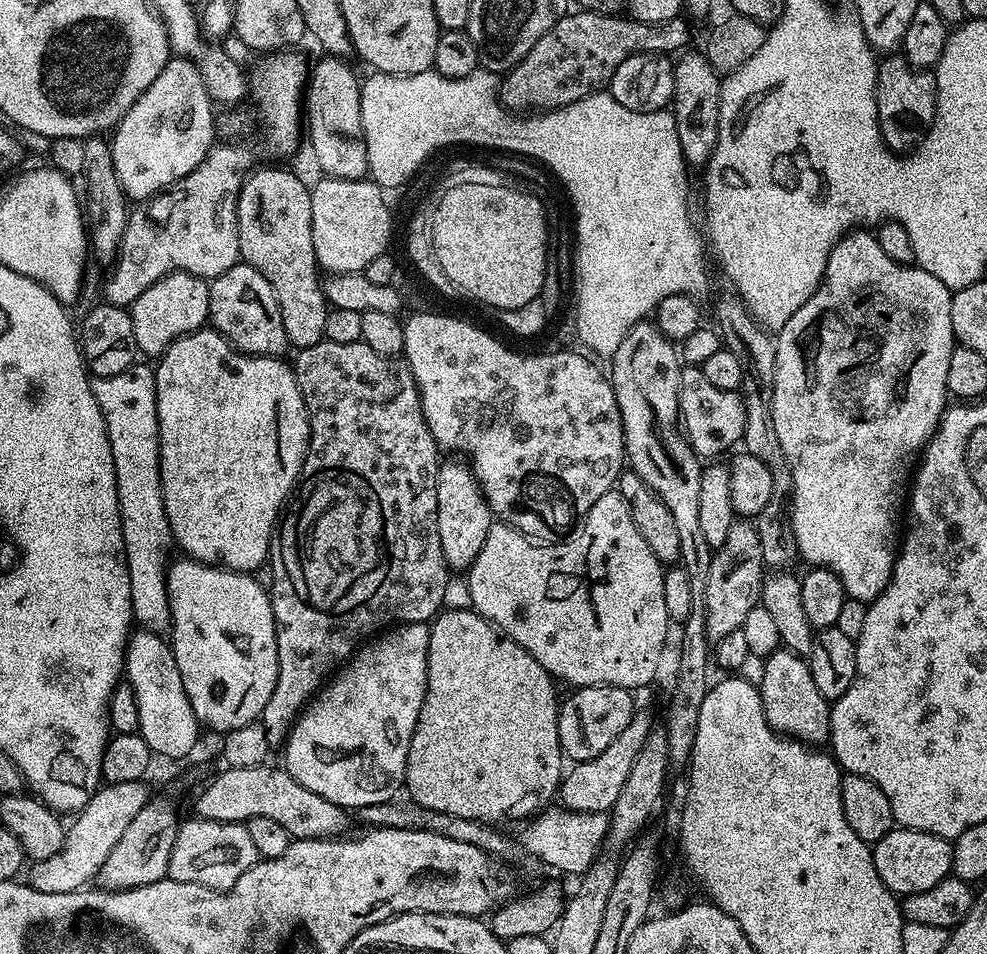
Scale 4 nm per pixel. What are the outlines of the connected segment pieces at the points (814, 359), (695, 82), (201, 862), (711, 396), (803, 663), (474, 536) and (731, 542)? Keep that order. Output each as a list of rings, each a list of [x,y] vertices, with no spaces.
[[[853,230],[837,242],[834,250],[830,250],[820,288],[805,302],[802,310],[798,310],[798,314],[794,314],[794,318],[790,318],[790,322],[786,322],[786,326],[782,326],[774,336],[776,369],[772,417],[774,434],[778,434],[778,446],[782,446],[782,454],[788,459],[788,469],[792,475],[790,519],[796,539],[796,551],[801,561],[809,560],[809,565],[827,568],[835,574],[842,582],[845,593],[854,600],[876,600],[890,582],[898,555],[896,519],[899,518],[900,511],[903,508],[905,511],[906,508],[906,489],[914,472],[914,461],[935,434],[936,427],[940,425],[940,420],[950,404],[946,373],[950,370],[950,354],[956,344],[956,335],[950,326],[951,301],[952,292],[945,284],[938,282],[934,274],[919,266],[894,262],[894,258],[888,258],[882,246],[878,246],[871,231]]]
[[[688,50],[675,61],[673,70],[673,96],[670,104],[672,116],[676,119],[678,142],[682,146],[684,162],[689,169],[703,169],[718,142],[720,129],[720,82],[721,73],[710,66],[703,51]]]
[[[185,819],[179,825],[173,852],[170,854],[167,879],[221,890],[234,886],[238,878],[242,878],[242,874],[246,874],[246,870],[250,870],[250,866],[258,860],[253,839],[245,825],[191,819]]]
[[[688,366],[680,373],[680,422],[685,440],[701,458],[716,458],[727,448],[735,449],[746,430],[746,406],[740,392],[718,390],[706,379],[703,367]]]
[[[777,650],[766,657],[764,665],[766,674],[762,674],[762,682],[758,687],[768,725],[781,736],[791,736],[794,740],[801,740],[803,744],[827,745],[832,713],[830,701],[818,694],[818,686],[814,686],[814,674],[810,674],[807,659],[795,652]]]
[[[456,458],[449,460],[452,460],[449,464],[448,461],[441,463],[436,483],[438,542],[442,542],[442,554],[449,569],[467,570],[471,568],[474,558],[478,558],[478,550],[482,550],[482,542],[486,542],[486,534],[490,534],[494,517],[471,467],[467,463],[459,464]]]
[[[740,518],[733,523],[730,535],[720,548],[712,553],[710,575],[706,578],[704,605],[706,606],[706,634],[709,641],[717,642],[738,630],[746,622],[746,614],[760,604],[766,565],[762,558],[762,542],[755,523]]]

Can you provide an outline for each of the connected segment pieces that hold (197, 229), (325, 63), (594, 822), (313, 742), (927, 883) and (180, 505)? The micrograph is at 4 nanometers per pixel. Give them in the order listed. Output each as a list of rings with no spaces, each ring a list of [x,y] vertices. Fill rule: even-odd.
[[[232,142],[217,143],[203,162],[175,185],[171,193],[172,209],[160,232],[152,232],[152,220],[140,209],[143,207],[131,209],[124,236],[120,239],[120,251],[116,253],[110,268],[112,273],[104,284],[103,299],[107,303],[130,306],[142,290],[150,290],[154,282],[169,272],[189,272],[211,282],[241,263],[236,198],[250,165],[244,161],[243,150],[234,145]]]
[[[321,55],[321,60],[317,64],[313,63],[310,68],[308,77],[308,87],[306,89],[306,134],[312,138],[312,156],[316,159],[316,164],[321,168],[325,177],[333,176],[334,178],[342,178],[343,180],[362,180],[369,175],[368,170],[368,151],[366,150],[366,138],[364,137],[364,127],[362,126],[362,106],[360,105],[360,89],[362,87],[361,77],[356,77],[356,72],[351,68],[349,61],[342,56]]]
[[[552,806],[531,817],[518,832],[518,839],[530,854],[540,856],[549,869],[583,874],[605,847],[609,819],[608,812],[574,812],[563,806]]]
[[[401,624],[369,639],[335,673],[331,682],[325,683],[320,691],[308,701],[303,712],[296,717],[296,723],[293,724],[287,740],[282,745],[284,751],[284,761],[282,767],[285,772],[291,774],[294,782],[306,786],[306,790],[314,790],[314,794],[322,794],[326,802],[334,802],[339,808],[345,810],[357,810],[364,806],[374,806],[376,803],[386,803],[396,796],[396,791],[404,788],[404,775],[406,774],[406,762],[408,761],[408,751],[410,750],[410,738],[414,738],[414,726],[418,722],[418,714],[422,710],[422,702],[426,694],[428,685],[428,647],[430,638],[428,637],[429,625],[423,624]]]
[[[896,826],[878,843],[871,845],[871,850],[878,878],[882,878],[885,886],[900,898],[922,894],[922,890],[938,886],[938,882],[945,880],[952,871],[952,841],[929,832]]]
[[[205,326],[178,338],[159,357],[155,365],[156,373],[156,413],[160,431],[160,473],[164,491],[164,509],[168,525],[172,531],[173,541],[180,544],[181,553],[203,564],[223,566],[234,572],[255,573],[260,563],[267,561],[274,544],[274,533],[282,516],[282,509],[291,497],[300,478],[300,468],[304,465],[304,453],[308,451],[308,411],[296,381],[295,371],[284,365],[283,359],[274,356],[247,356],[238,352],[229,344],[223,334],[211,326]]]

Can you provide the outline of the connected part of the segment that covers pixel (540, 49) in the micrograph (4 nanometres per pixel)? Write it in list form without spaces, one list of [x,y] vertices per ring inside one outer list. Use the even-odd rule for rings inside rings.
[[[569,11],[557,24],[550,26],[550,30],[534,42],[530,54],[526,54],[526,58],[503,77],[498,93],[500,103],[516,114],[565,108],[570,102],[578,102],[607,89],[618,66],[632,55],[679,53],[691,45],[688,43],[692,40],[692,32],[688,29],[687,19],[651,24],[633,20],[627,15],[616,15]]]

